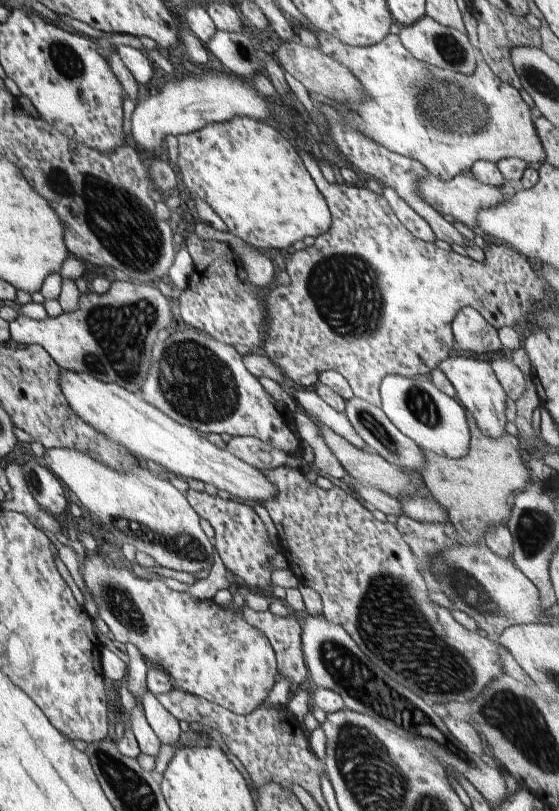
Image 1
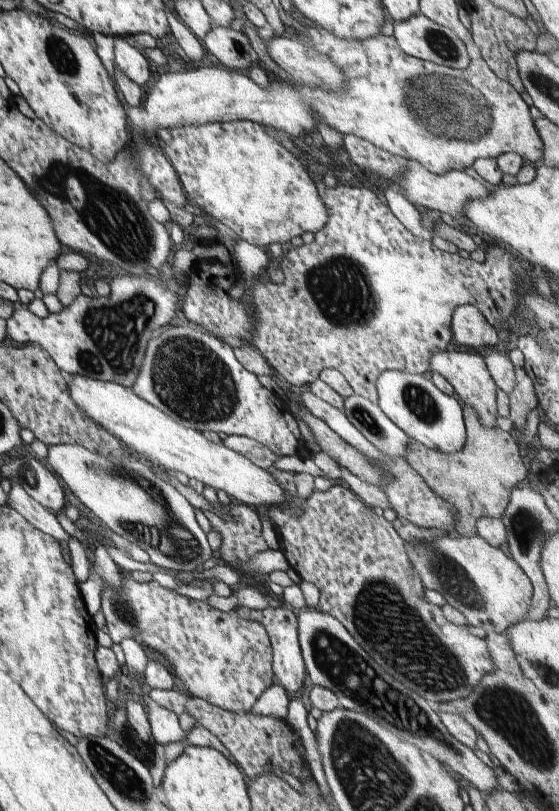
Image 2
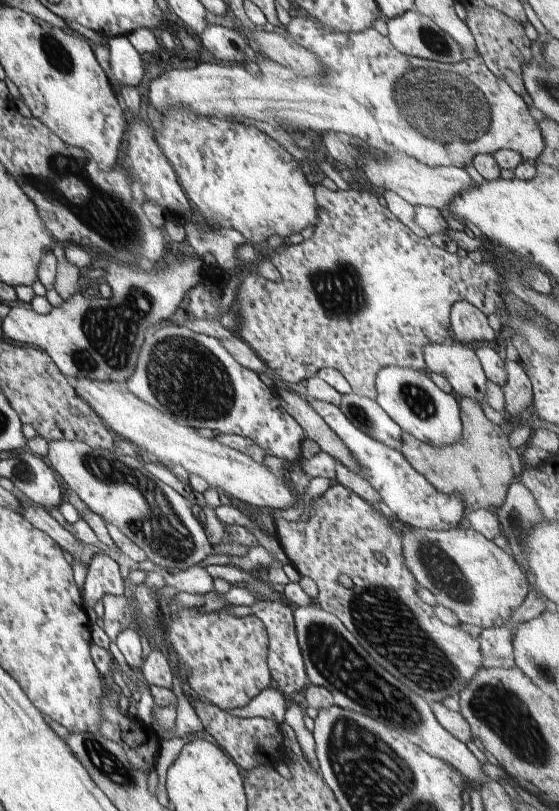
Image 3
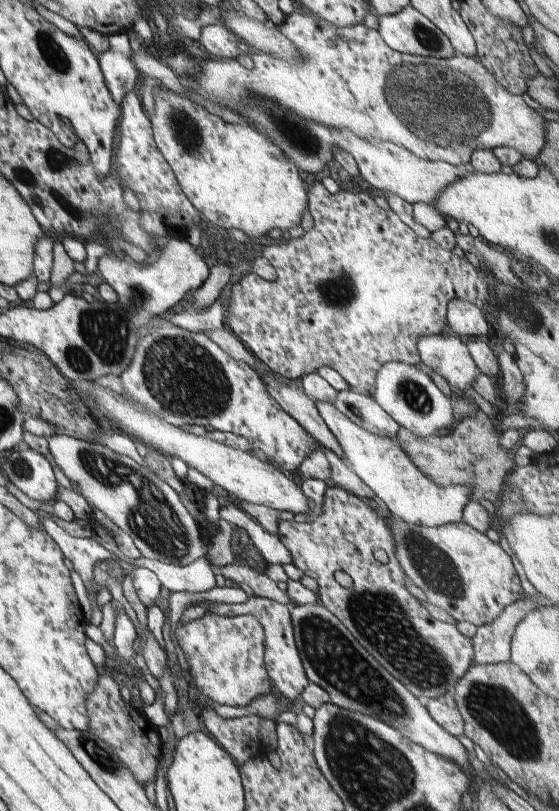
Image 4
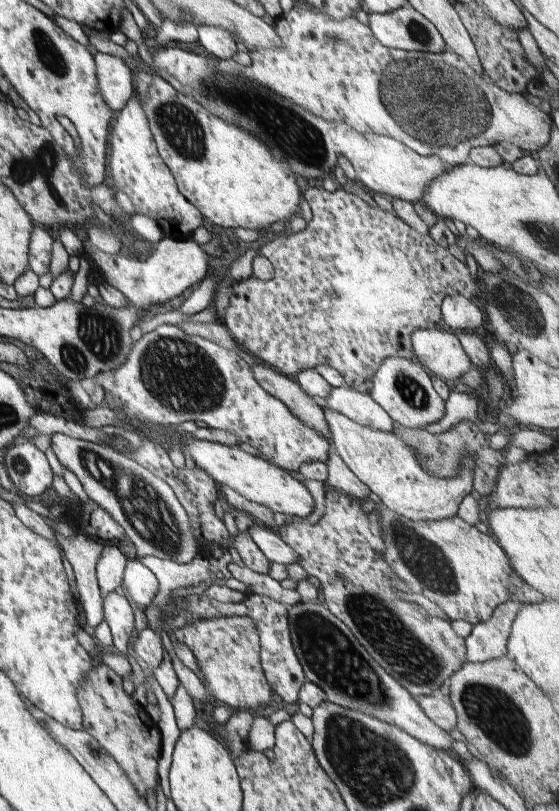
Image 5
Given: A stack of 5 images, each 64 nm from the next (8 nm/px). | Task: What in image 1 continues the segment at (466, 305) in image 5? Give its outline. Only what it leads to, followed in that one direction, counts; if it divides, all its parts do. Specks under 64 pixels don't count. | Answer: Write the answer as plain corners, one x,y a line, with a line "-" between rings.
462,308
451,323
451,328
457,348
464,352
486,354
504,349
497,330
475,308

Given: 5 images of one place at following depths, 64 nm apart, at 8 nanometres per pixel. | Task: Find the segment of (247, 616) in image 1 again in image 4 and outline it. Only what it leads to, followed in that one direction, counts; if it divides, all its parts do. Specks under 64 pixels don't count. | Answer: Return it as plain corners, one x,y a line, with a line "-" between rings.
253,596
243,604
210,603
206,607
207,613
218,614
218,616
254,616
264,630
264,668
268,672
269,681
274,684
277,693
290,701
302,695
302,690
308,686
309,681
300,660
300,654
298,654
296,642
294,642
290,612
286,605
265,597

